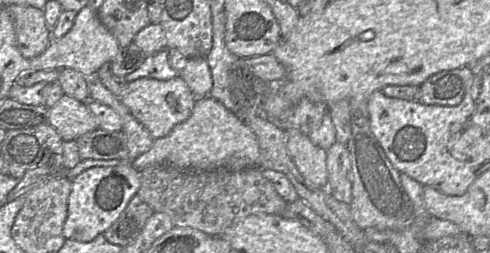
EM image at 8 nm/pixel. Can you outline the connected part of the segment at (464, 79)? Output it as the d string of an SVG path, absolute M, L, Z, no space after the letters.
M469 67L441 71L439 73L430 76L419 86L421 91L420 101L412 101L412 102L421 102L426 105L456 106L462 102L466 92L473 83L473 79L474 72Z

